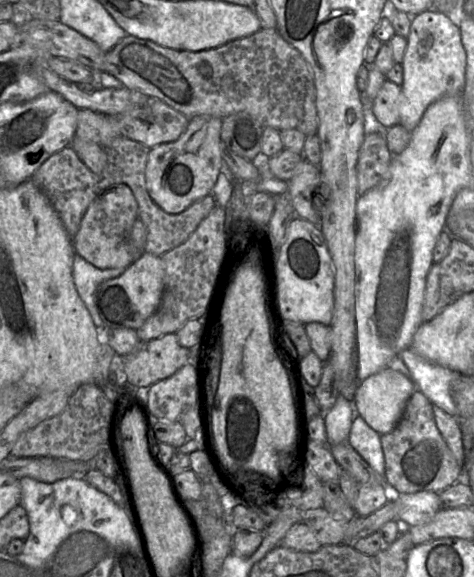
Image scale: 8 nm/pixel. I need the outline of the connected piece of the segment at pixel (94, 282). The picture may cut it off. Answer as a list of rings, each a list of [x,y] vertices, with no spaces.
[[[75,253],[73,261],[74,284],[96,328],[103,326],[96,305],[97,289],[103,282],[122,275],[125,270],[126,268],[99,269]]]

